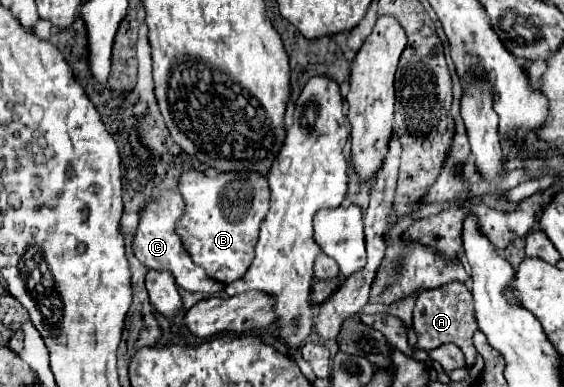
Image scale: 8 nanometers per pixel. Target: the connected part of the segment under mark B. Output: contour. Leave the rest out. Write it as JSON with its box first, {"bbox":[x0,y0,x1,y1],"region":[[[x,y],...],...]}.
{"bbox":[177,171,269,285],"region":[[[183,171],[179,191],[185,201],[185,215],[177,225],[177,233],[191,259],[219,283],[229,285],[241,279],[253,261],[259,225],[269,211],[267,177],[257,177],[255,173],[219,173],[207,177],[201,171]]]}

